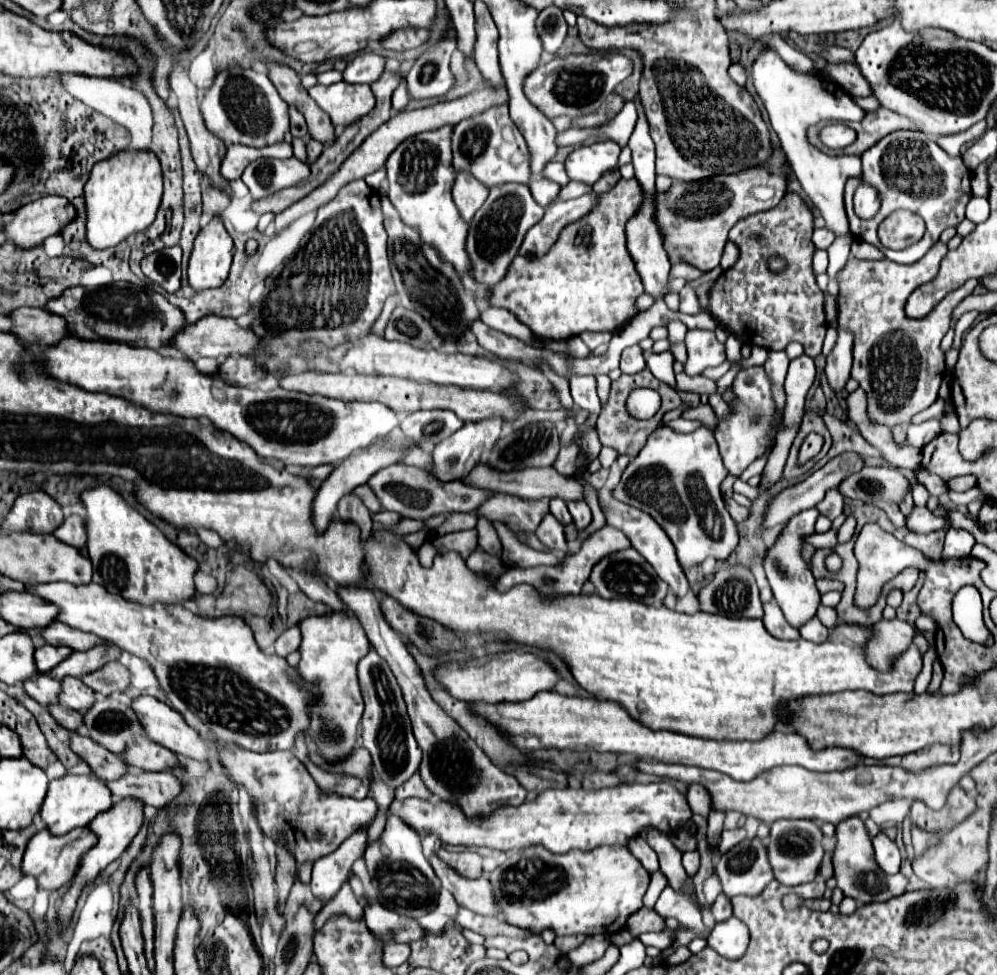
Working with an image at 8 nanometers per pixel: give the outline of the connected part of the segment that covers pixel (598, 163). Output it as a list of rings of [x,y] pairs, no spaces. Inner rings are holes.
[[[597,142],[591,146],[581,146],[567,156],[567,174],[571,180],[595,184],[605,172],[617,166],[619,152],[621,148],[615,142]]]

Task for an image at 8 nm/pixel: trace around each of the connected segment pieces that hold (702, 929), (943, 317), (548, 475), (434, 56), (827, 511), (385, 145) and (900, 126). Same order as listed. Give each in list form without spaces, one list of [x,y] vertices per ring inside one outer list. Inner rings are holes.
[[[667,886],[661,892],[661,896],[655,904],[655,910],[663,918],[669,918],[669,916],[677,918],[679,929],[675,938],[677,938],[677,944],[681,944],[681,946],[687,946],[693,938],[707,938],[711,932],[703,922],[699,906],[688,896],[677,894],[671,886]]]
[[[937,242],[919,262],[909,266],[901,266],[887,258],[877,262],[849,258],[845,270],[841,272],[841,290],[837,296],[839,326],[849,326],[857,334],[851,378],[855,378],[867,394],[869,420],[873,424],[889,428],[907,424],[917,412],[929,408],[937,400],[939,384],[945,372],[945,358],[939,350],[939,342],[949,330],[949,316],[953,308],[973,292],[979,280],[971,278],[947,294],[923,320],[907,318],[903,308],[905,300],[917,286],[927,284],[937,276],[945,254],[947,246]],[[853,262],[857,262],[857,266],[853,266]]]
[[[481,464],[481,466],[477,466],[477,470],[473,470],[473,474],[469,474],[469,478],[465,478],[465,482],[469,482],[471,486],[477,486],[477,488],[487,488],[487,490],[493,490],[493,492],[511,494],[511,496],[517,496],[517,498],[523,498],[523,500],[539,500],[539,498],[561,498],[565,502],[585,500],[583,484],[575,476],[559,474],[553,466],[497,474],[497,470],[485,470],[485,464]]]
[[[449,30],[449,36],[443,38],[435,50],[425,52],[413,64],[411,72],[405,76],[407,90],[413,100],[445,96],[455,86],[455,80],[449,72],[449,60],[453,50],[455,50],[455,38],[453,30]]]
[[[835,488],[829,490],[827,496],[825,496],[825,500],[817,504],[819,512],[821,512],[823,516],[827,516],[829,520],[835,520],[835,518],[843,512],[843,506],[845,506],[845,504],[843,504],[843,496],[841,496]]]
[[[483,86],[481,90],[477,92],[471,92],[463,98],[457,98],[457,100],[451,100],[451,102],[439,102],[439,104],[433,104],[433,106],[427,106],[427,108],[417,108],[417,110],[403,110],[403,112],[397,112],[393,114],[393,118],[389,118],[389,122],[385,122],[377,132],[373,132],[371,136],[367,136],[363,140],[363,144],[339,166],[339,170],[327,180],[323,182],[319,188],[315,188],[311,194],[307,194],[303,200],[295,202],[293,206],[289,206],[287,210],[283,210],[281,214],[275,216],[275,222],[273,222],[273,234],[281,234],[291,222],[295,222],[297,218],[309,214],[309,212],[317,212],[323,204],[331,202],[337,192],[347,184],[347,182],[353,182],[353,180],[359,180],[359,178],[365,178],[367,174],[373,174],[375,170],[379,170],[385,160],[389,158],[389,154],[409,136],[413,134],[421,134],[421,132],[427,132],[427,130],[437,130],[437,128],[443,128],[443,126],[455,126],[457,122],[465,120],[465,118],[471,118],[471,116],[477,116],[493,106],[501,106],[501,104],[507,104],[509,102],[509,92],[507,88],[491,88],[491,86]]]
[[[881,106],[881,108],[877,108],[877,110],[867,112],[861,122],[851,122],[851,128],[857,132],[857,140],[855,140],[851,146],[843,148],[843,150],[829,150],[829,148],[825,148],[825,146],[815,138],[817,132],[821,130],[819,126],[809,128],[809,130],[807,130],[807,134],[809,134],[807,138],[810,144],[819,150],[823,150],[823,152],[829,154],[829,156],[831,156],[831,154],[833,154],[833,156],[861,156],[869,146],[873,146],[875,142],[879,142],[883,136],[887,136],[887,134],[891,134],[891,132],[897,132],[897,130],[915,130],[915,124],[913,124],[909,118],[905,118],[905,116],[897,114],[897,112],[893,112],[893,110]]]

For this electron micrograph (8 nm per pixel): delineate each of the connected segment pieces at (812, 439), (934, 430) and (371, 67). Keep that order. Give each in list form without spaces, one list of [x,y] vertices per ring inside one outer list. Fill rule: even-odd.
[[[812,432],[809,434],[801,446],[801,454],[799,454],[799,462],[807,462],[809,458],[813,458],[823,446],[823,437]]]
[[[927,420],[927,422],[921,422],[921,424],[909,424],[909,426],[905,428],[905,434],[907,434],[907,438],[899,444],[901,448],[903,448],[903,446],[923,448],[923,446],[929,444],[937,434],[941,434],[941,426],[939,426],[939,420]]]
[[[363,52],[357,54],[353,60],[349,60],[347,68],[343,70],[343,80],[347,84],[371,84],[381,76],[383,68],[385,68],[383,56]]]

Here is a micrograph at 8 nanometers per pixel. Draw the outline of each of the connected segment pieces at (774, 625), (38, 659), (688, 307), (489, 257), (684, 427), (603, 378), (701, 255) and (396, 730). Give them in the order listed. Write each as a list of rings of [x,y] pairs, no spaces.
[[[775,600],[763,604],[763,610],[765,610],[765,616],[763,616],[763,624],[767,628],[767,632],[775,638],[781,638],[781,640],[797,640],[799,638],[799,630],[789,626],[789,622],[785,620],[781,608],[777,606]]]
[[[45,644],[41,648],[35,650],[35,666],[37,666],[37,672],[45,674],[47,670],[55,668],[61,660],[65,660],[73,650],[67,648],[67,646],[51,646],[51,644]]]
[[[685,286],[685,288],[679,292],[679,296],[681,296],[681,306],[679,306],[681,312],[685,312],[685,314],[701,314],[701,312],[703,312],[697,294],[695,294],[691,288]]]
[[[505,184],[495,186],[485,204],[477,210],[473,222],[469,222],[469,234],[467,234],[467,254],[471,260],[471,272],[477,282],[485,284],[487,288],[499,284],[513,258],[519,252],[519,246],[523,242],[525,232],[535,226],[543,218],[543,208],[535,204],[529,186],[525,184]]]
[[[677,418],[677,420],[669,422],[667,426],[673,426],[673,430],[681,430],[681,432],[693,432],[693,430],[701,428],[699,422],[695,422],[695,420],[683,420],[683,418]]]
[[[599,374],[595,376],[597,378],[597,392],[599,392],[599,398],[601,402],[607,400],[607,394],[609,394],[609,386],[611,386],[611,378],[607,374]]]
[[[773,148],[771,150],[771,158],[767,162],[763,162],[761,166],[749,168],[749,170],[741,170],[737,174],[719,174],[713,176],[709,180],[697,180],[697,182],[675,182],[671,186],[669,192],[665,194],[657,194],[657,224],[661,224],[661,234],[665,238],[665,248],[669,250],[671,262],[689,262],[693,266],[697,266],[699,270],[713,270],[719,266],[721,262],[721,254],[723,248],[727,244],[727,234],[729,230],[743,218],[757,214],[757,212],[765,212],[775,208],[781,198],[787,192],[789,186],[789,174],[787,174],[787,156],[783,152],[783,148]]]
[[[371,650],[357,666],[359,672],[359,684],[361,684],[361,694],[365,700],[365,712],[363,712],[363,746],[369,750],[373,758],[373,768],[377,776],[389,786],[401,786],[401,782],[407,782],[415,772],[421,762],[421,748],[417,746],[413,732],[411,732],[411,722],[407,716],[405,700],[401,694],[401,688],[389,668],[389,664],[375,652]]]

